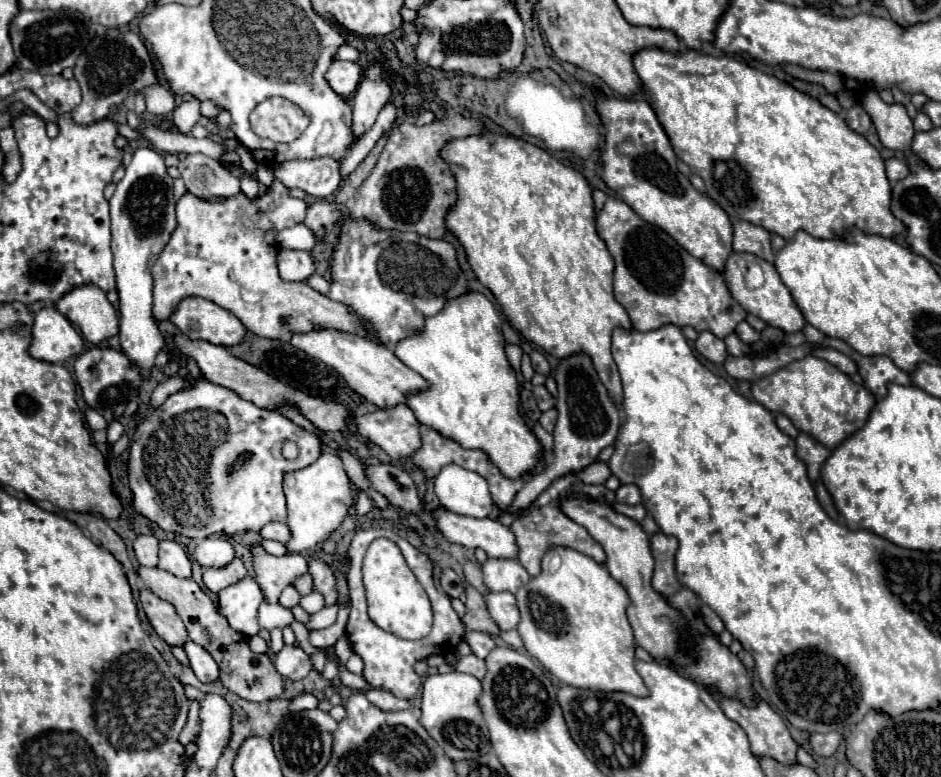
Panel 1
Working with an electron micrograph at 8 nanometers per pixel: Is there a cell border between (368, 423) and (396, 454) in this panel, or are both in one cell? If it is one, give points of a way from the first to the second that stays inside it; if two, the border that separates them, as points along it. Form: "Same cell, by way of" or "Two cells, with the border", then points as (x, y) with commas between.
Same cell, by way of (382, 439)

